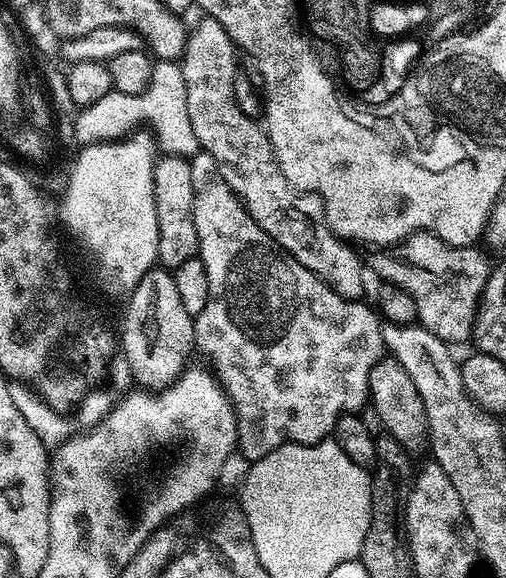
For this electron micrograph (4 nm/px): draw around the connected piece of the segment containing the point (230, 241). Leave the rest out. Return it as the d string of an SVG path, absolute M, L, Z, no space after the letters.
M204 151L193 154L189 161L191 167L191 191L193 192L193 222L197 232L197 247L203 267L207 267L207 283L209 284L209 298L207 307L199 311L199 315L193 322L193 339L198 350L202 349L213 360L212 368L218 380L225 387L237 411L237 428L240 452L245 452L246 462L258 461L271 451L275 451L280 445L313 445L316 441L324 441L336 430L337 421L345 413L357 413L370 400L369 380L371 379L371 367L380 361L386 352L381 334L382 318L372 308L368 309L364 300L352 301L327 287L325 281L321 281L303 263L290 257L281 249L251 219L251 215L241 206L241 200L231 191L228 181L223 179L215 159Z

